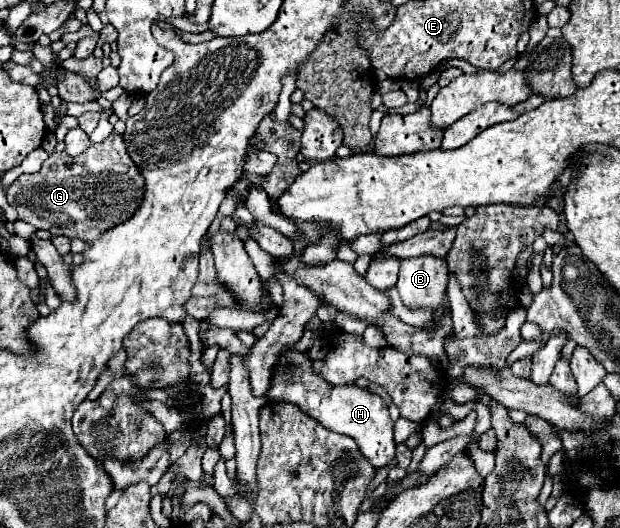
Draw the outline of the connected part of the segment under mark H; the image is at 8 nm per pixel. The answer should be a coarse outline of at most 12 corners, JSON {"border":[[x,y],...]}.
{"border":[[286,350],[266,394],[356,440],[378,470],[396,454],[384,400],[330,388],[312,360]]}

